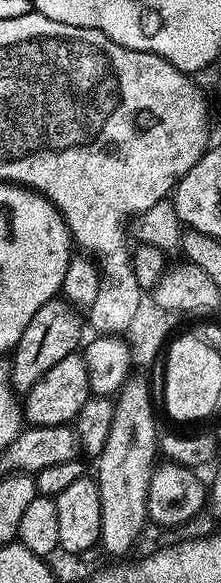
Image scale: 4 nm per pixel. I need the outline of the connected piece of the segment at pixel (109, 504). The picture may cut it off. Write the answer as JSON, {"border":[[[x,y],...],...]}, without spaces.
{"border":[[[132,386],[116,395],[115,421],[107,435],[107,444],[103,444],[103,452],[95,458],[95,477],[101,505],[99,546],[109,554],[127,553],[136,544],[141,529],[147,526],[147,492],[158,461],[156,458],[159,458],[159,429],[153,419],[153,402],[143,387]]]}

